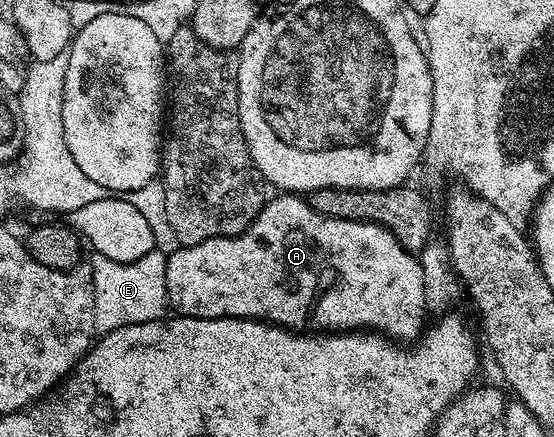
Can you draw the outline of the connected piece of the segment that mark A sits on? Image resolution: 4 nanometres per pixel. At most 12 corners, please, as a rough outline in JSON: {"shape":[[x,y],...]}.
{"shape":[[267,199],[166,258],[173,307],[414,342],[424,273],[379,224]]}

